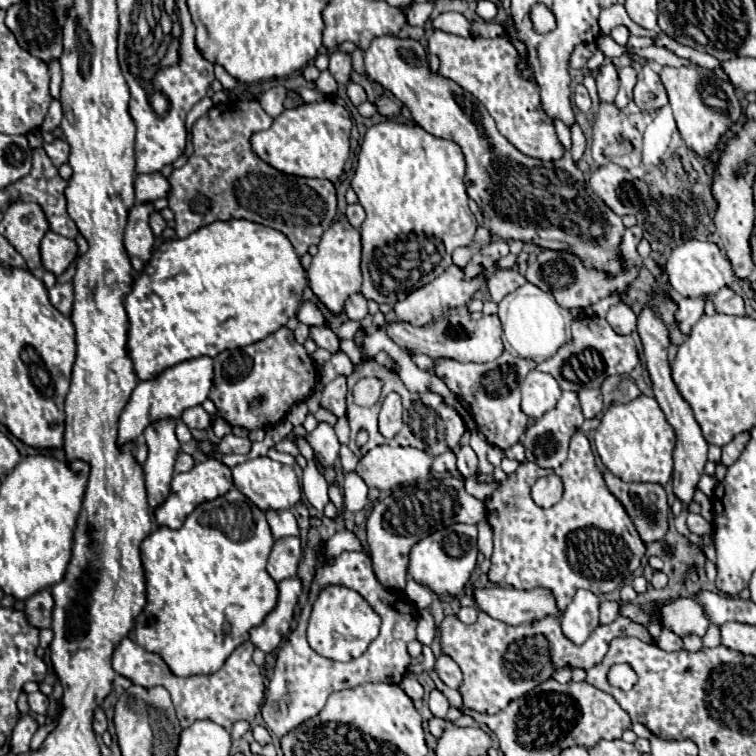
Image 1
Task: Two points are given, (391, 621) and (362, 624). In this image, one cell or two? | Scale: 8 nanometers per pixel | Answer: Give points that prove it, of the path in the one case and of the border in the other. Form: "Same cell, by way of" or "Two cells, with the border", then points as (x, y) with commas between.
Two cells, with the border (348, 661), (361, 657), (362, 653), (366, 652), (368, 645), (378, 636), (381, 619), (359, 593), (347, 588)

